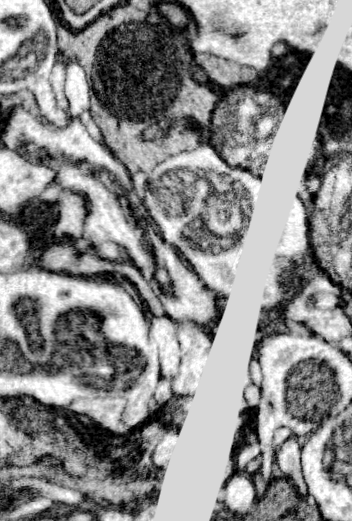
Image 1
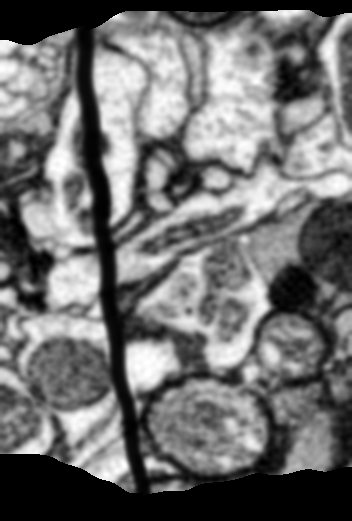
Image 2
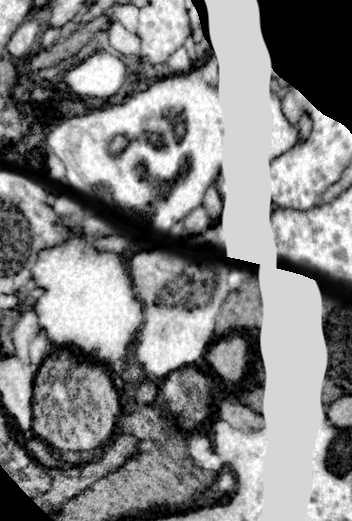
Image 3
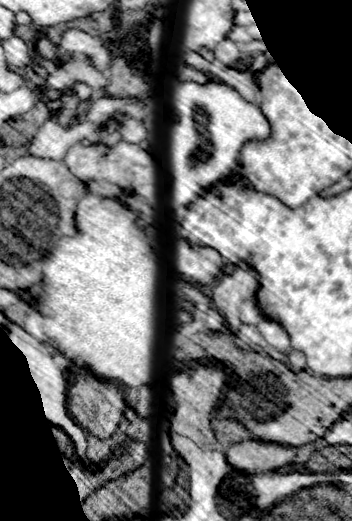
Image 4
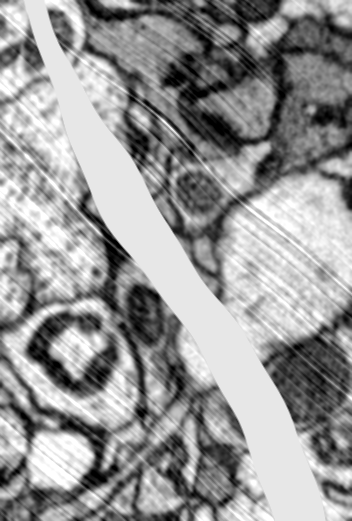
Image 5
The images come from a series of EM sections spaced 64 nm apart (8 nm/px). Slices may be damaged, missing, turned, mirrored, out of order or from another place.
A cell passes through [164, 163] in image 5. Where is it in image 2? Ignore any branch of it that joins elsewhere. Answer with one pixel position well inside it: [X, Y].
[216, 179]

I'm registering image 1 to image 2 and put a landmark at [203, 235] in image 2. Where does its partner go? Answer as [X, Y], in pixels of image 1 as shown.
[141, 218]

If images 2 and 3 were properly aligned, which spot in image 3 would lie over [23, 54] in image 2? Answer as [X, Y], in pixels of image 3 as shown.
[175, 5]

